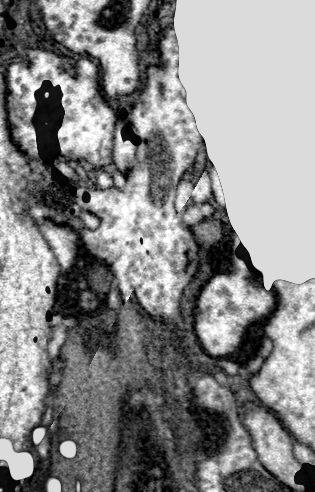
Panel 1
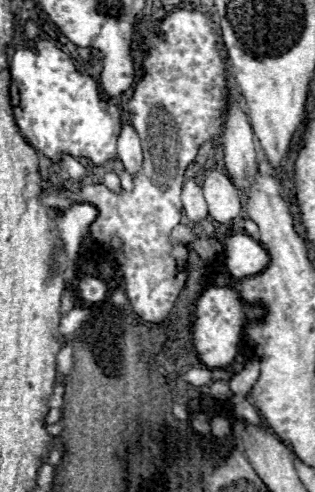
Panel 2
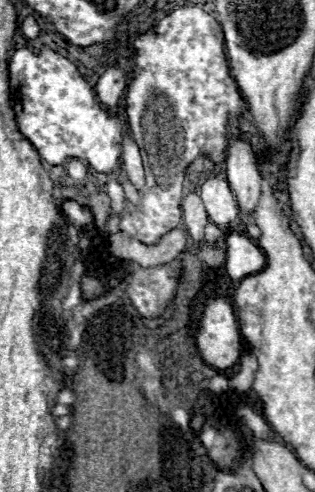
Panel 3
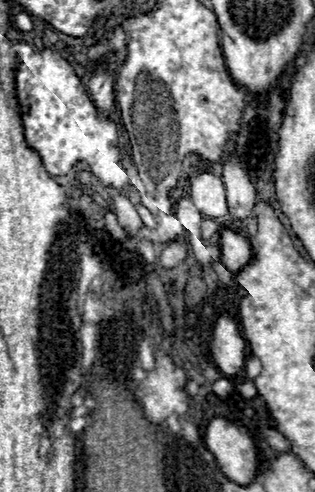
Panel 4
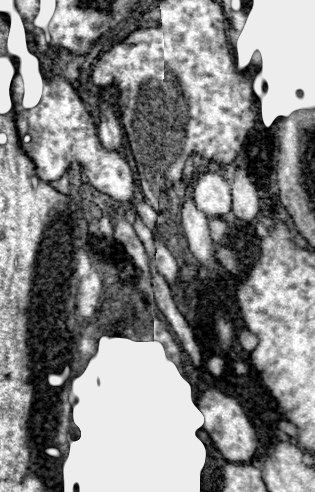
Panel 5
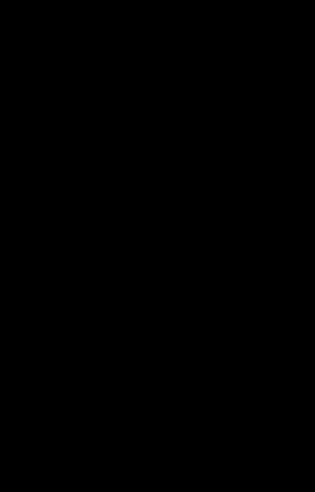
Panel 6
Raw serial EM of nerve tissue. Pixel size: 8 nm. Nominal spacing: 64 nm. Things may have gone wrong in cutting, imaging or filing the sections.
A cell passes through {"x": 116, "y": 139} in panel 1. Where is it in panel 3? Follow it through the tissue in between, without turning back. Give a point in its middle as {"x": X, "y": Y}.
{"x": 131, "y": 153}

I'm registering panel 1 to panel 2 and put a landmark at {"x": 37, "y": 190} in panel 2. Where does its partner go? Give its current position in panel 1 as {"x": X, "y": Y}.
{"x": 32, "y": 200}

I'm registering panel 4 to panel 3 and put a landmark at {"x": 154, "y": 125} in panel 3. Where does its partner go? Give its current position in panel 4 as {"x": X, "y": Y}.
{"x": 148, "y": 117}

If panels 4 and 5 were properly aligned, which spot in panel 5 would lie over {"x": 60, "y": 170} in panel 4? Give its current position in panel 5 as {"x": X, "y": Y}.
{"x": 54, "y": 174}

